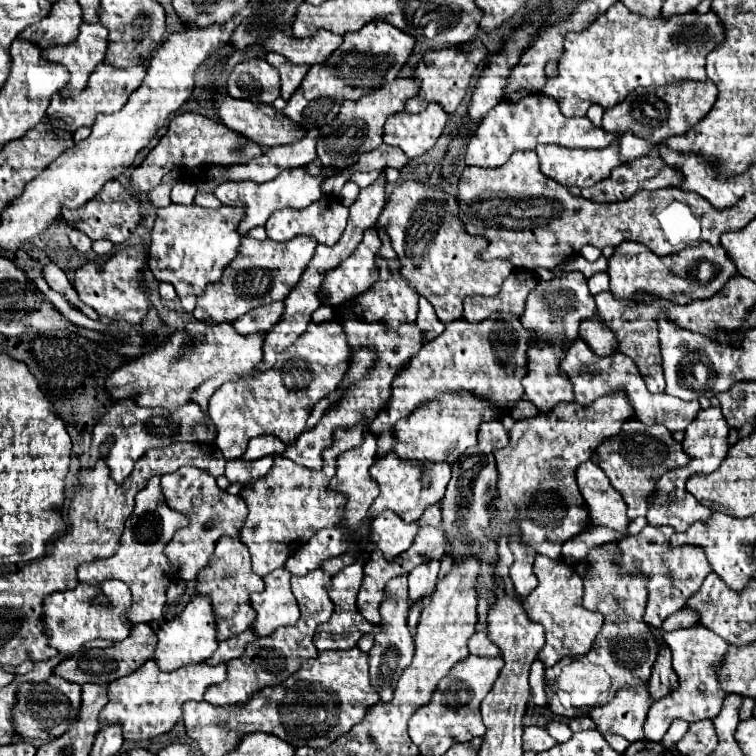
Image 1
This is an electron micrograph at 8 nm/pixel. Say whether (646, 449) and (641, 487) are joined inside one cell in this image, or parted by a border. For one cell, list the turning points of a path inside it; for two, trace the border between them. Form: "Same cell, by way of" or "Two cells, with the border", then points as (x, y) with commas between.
Same cell, by way of (645, 469)

